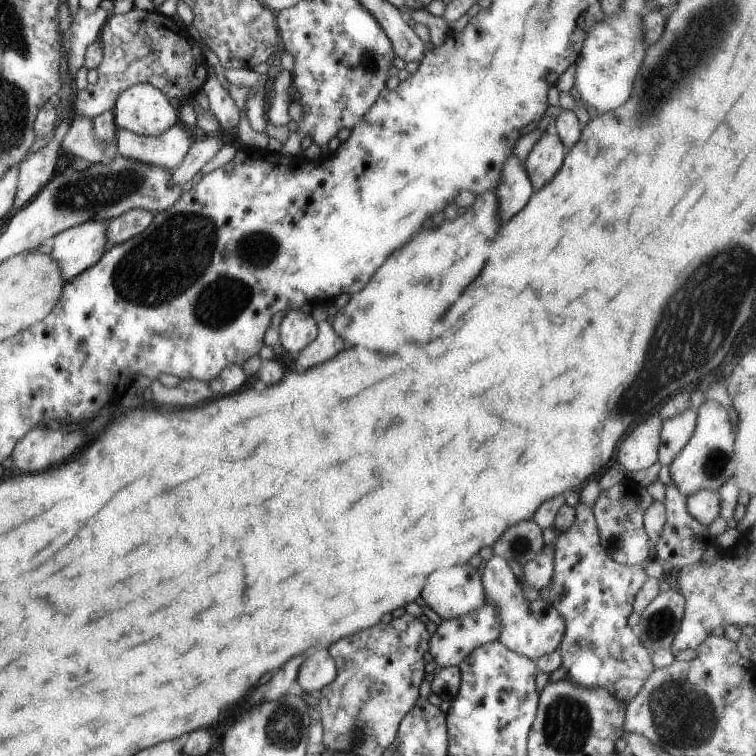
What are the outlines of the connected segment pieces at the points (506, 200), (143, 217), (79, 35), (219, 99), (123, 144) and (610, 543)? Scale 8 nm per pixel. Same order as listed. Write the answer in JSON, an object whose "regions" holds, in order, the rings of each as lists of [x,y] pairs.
{"regions":[[[[516,156],[504,163],[503,174],[500,175],[495,193],[502,224],[506,224],[514,214],[518,214],[534,194],[531,180]]],[[[143,208],[130,209],[114,217],[107,228],[108,247],[123,243],[144,232],[153,218],[154,213]]],[[[79,7],[71,24],[70,52],[67,58],[69,76],[72,80],[83,71],[85,52],[92,41],[101,34],[101,28],[111,16],[111,12],[96,7],[93,11],[87,11]]],[[[216,75],[209,76],[202,90],[209,98],[209,109],[222,125],[221,130],[232,128],[240,122],[242,110],[232,98],[228,89],[222,87],[222,82]]],[[[176,123],[160,136],[147,137],[117,129],[117,156],[173,171],[192,148],[194,138]]],[[[626,477],[612,488],[603,490],[595,498],[596,502],[591,509],[594,511],[601,544],[606,550],[606,554],[621,565],[633,567],[645,564],[654,553],[643,525],[644,513],[655,501],[648,493],[647,488],[641,486],[634,479]]]]}

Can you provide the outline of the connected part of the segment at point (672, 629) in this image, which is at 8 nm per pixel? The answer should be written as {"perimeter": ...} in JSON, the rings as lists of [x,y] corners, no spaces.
{"perimeter":[[[670,589],[658,593],[639,613],[640,620],[633,631],[651,655],[662,648],[671,648],[680,630],[684,611],[684,595]]]}

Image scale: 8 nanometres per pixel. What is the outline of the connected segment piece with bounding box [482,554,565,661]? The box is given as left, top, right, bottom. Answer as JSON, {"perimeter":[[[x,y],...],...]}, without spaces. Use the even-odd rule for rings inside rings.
{"perimeter":[[[494,554],[486,562],[482,578],[486,601],[492,601],[497,606],[497,620],[501,624],[498,641],[510,650],[535,661],[559,648],[565,633],[564,619],[558,609],[544,599],[538,598],[534,602],[528,602],[524,598],[522,584],[510,569],[505,558]]]}

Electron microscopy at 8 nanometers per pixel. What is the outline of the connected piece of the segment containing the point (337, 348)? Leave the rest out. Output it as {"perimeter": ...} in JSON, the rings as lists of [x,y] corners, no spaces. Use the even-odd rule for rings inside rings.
{"perimeter":[[[327,321],[317,323],[317,335],[316,338],[300,352],[300,358],[298,358],[298,366],[302,370],[308,370],[312,366],[318,366],[330,358],[334,358],[338,352],[342,352],[344,348],[344,342],[340,342],[338,336]]]}

